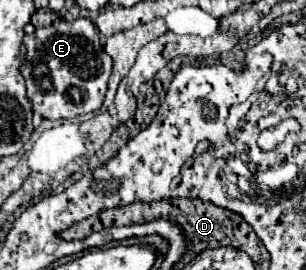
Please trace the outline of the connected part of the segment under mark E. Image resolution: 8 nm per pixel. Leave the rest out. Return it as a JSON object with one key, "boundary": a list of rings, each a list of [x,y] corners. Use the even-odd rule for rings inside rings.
{"boundary":[[[87,17],[75,21],[61,19],[51,27],[37,29],[33,35],[25,35],[23,55],[27,63],[21,65],[21,73],[27,83],[27,97],[33,105],[33,113],[41,115],[43,119],[71,119],[83,113],[93,113],[103,105],[113,61],[103,51],[103,45],[99,41],[99,29]]]}

